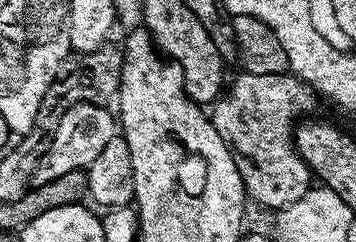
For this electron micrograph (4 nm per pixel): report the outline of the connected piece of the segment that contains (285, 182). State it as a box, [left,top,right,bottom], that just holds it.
[213,72,315,212]

